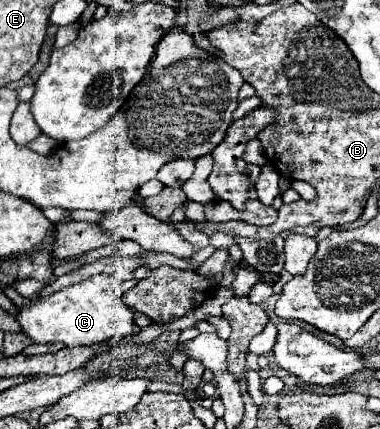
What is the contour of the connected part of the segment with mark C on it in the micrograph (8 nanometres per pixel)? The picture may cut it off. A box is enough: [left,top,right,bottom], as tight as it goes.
[17,275,133,347]

